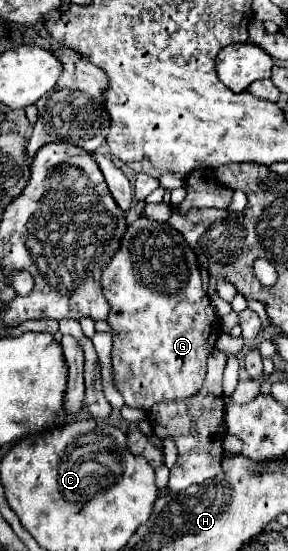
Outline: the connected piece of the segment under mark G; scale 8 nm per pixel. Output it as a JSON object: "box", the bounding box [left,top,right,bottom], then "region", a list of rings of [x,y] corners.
{"box":[101,218,221,412],"region":[[[147,218],[135,220],[125,230],[119,252],[103,270],[101,284],[111,306],[109,324],[113,328],[113,378],[125,398],[125,404],[147,412],[147,408],[155,402],[189,400],[195,396],[195,392],[203,388],[207,356],[221,334],[221,320],[203,292],[197,258],[185,238],[169,224],[159,224]]]}

